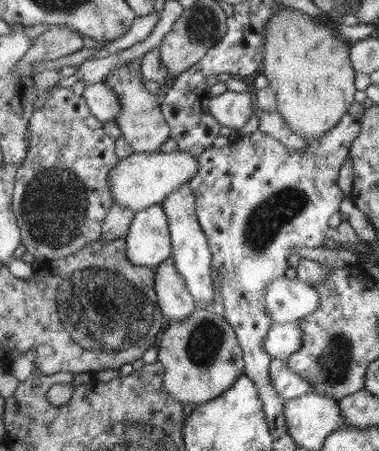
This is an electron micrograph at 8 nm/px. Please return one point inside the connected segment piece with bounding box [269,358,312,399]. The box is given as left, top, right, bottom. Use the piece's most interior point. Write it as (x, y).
(289, 384)

